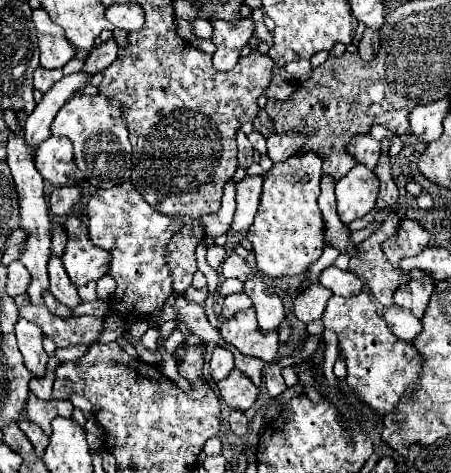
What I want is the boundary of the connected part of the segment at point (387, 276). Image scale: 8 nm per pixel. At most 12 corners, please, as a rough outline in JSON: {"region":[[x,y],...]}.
{"region":[[397,214],[361,244],[349,272],[367,284],[373,298],[393,306],[393,292],[407,276],[387,262],[385,236],[395,234]]}

